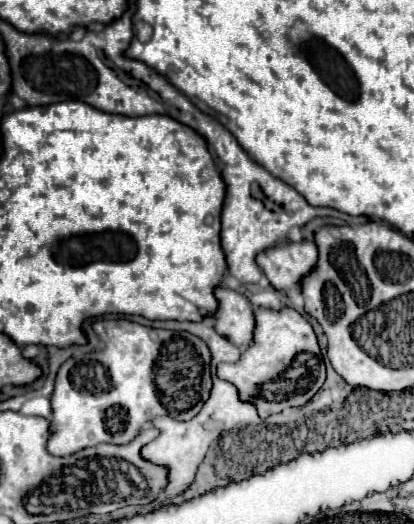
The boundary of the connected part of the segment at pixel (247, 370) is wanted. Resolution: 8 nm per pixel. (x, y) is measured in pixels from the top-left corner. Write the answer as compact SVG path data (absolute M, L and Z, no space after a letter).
M282 306L280 310L254 308L254 320L256 320L256 326L254 326L254 336L252 336L250 346L240 354L238 362L218 364L216 376L234 384L238 388L240 400L250 400L256 406L260 418L268 418L272 412L276 412L276 404L258 398L256 396L258 386L262 382L274 380L280 372L284 372L292 364L294 356L300 352L310 352L320 360L320 348L318 348L318 340L312 326L296 310L288 306Z

